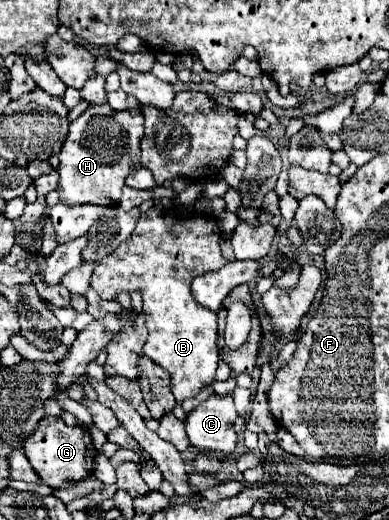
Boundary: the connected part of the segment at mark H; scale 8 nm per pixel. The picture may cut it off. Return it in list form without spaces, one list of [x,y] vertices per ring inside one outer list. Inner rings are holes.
[[[90,105],[84,113],[70,123],[68,137],[58,153],[58,193],[64,205],[104,205],[112,207],[122,197],[124,179],[140,167],[140,141],[144,137],[142,109],[112,111],[108,105]]]

